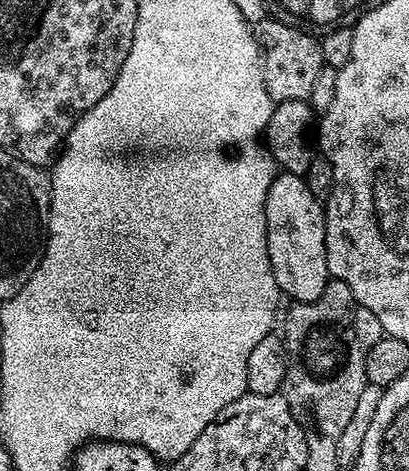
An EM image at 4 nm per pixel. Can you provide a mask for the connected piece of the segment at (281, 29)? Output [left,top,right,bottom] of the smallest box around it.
[256,18,322,101]

